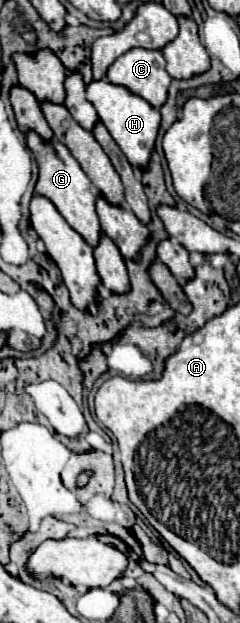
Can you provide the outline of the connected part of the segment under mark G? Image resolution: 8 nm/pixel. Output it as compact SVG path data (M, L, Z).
M27 131L25 135L27 135L27 147L33 151L33 155L37 159L37 167L39 167L39 177L37 177L37 183L35 183L35 193L51 199L53 205L57 207L57 211L63 215L63 219L91 247L95 247L97 241L99 241L101 225L99 225L99 217L95 213L95 193L93 193L93 185L91 185L89 177L83 173L79 163L73 159L69 149L63 143L59 143L57 139L45 141L35 131Z

